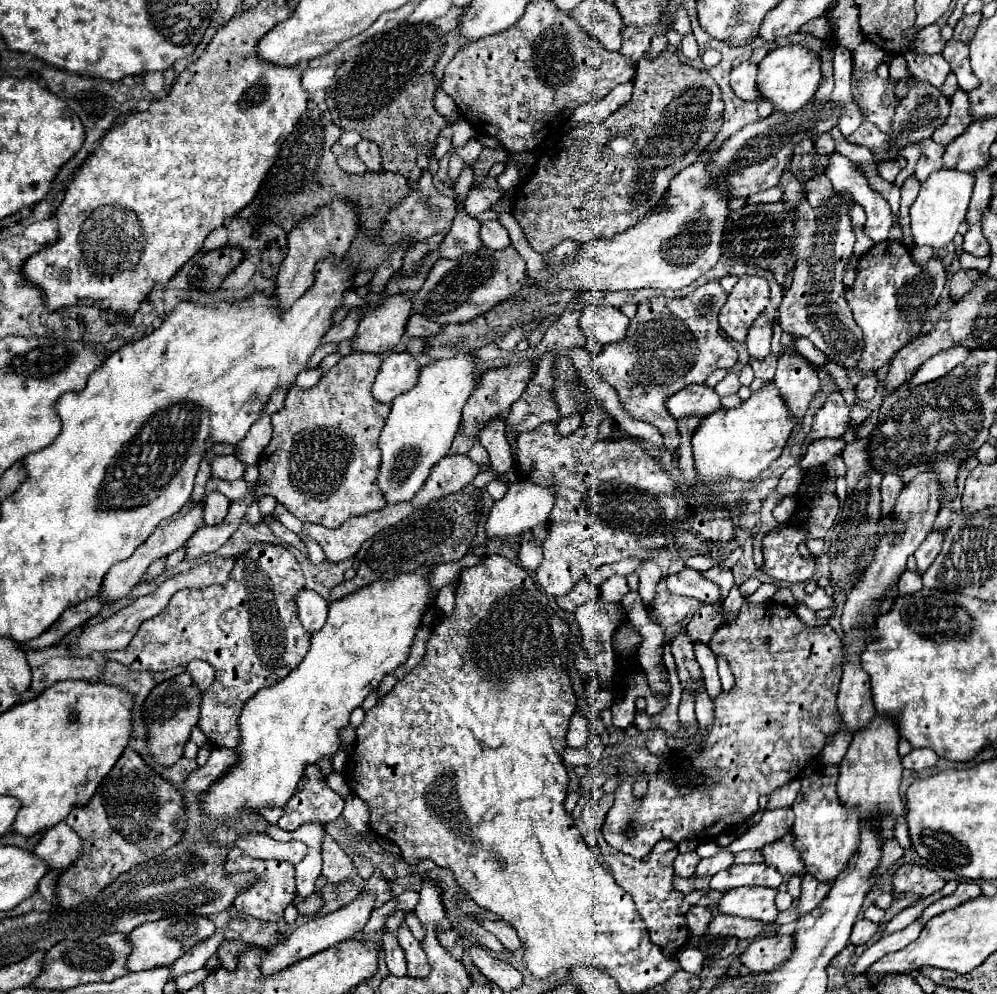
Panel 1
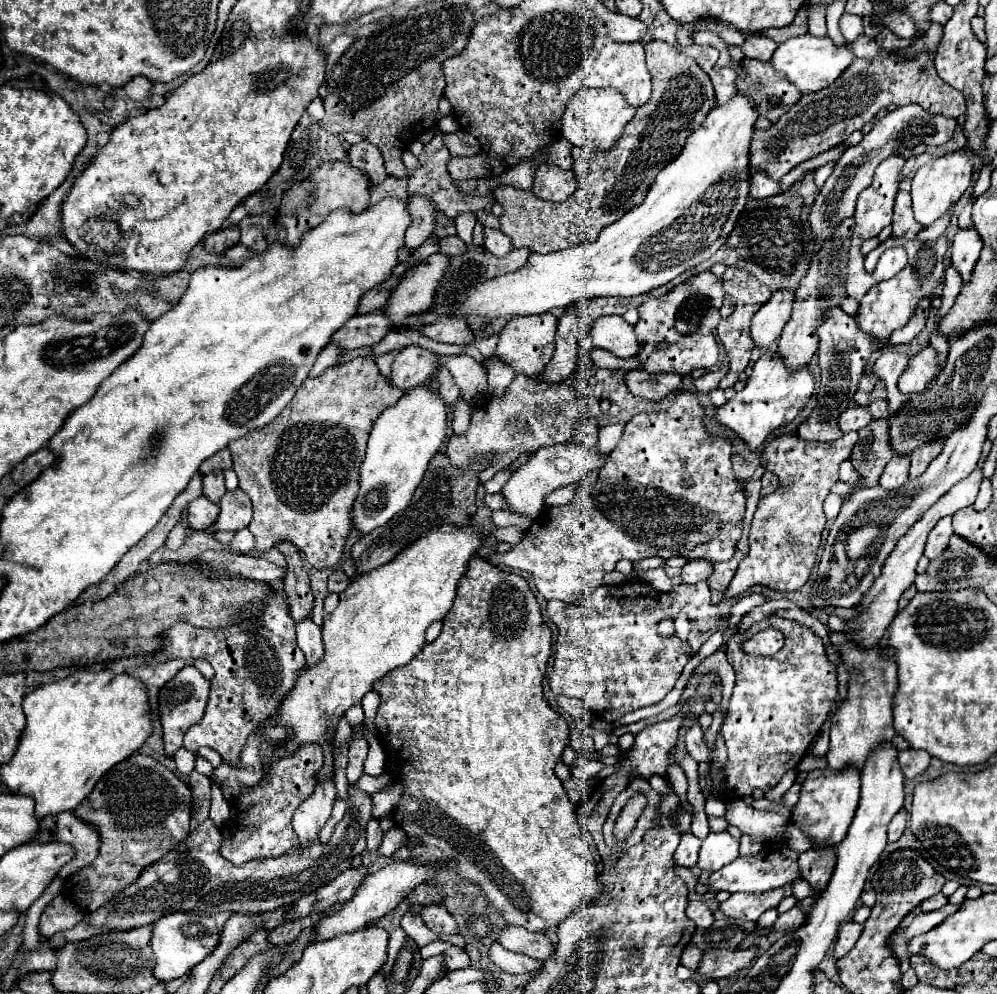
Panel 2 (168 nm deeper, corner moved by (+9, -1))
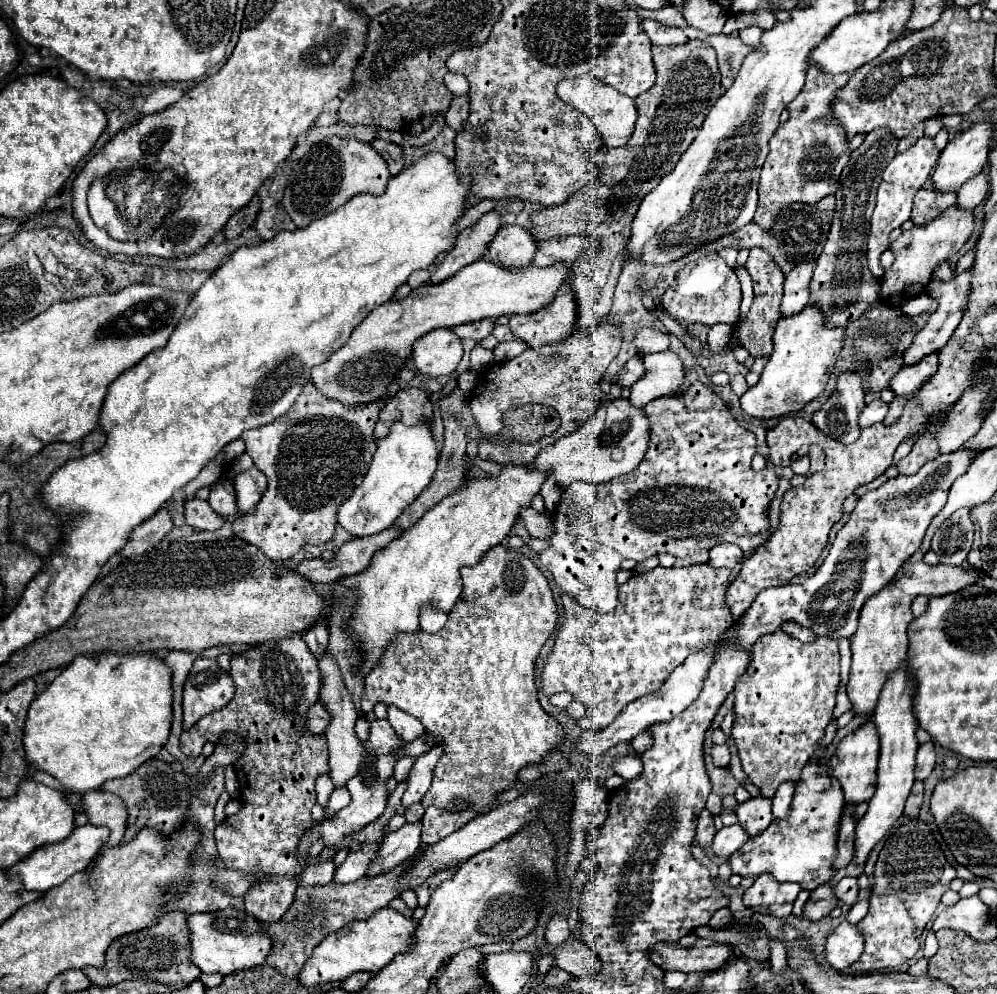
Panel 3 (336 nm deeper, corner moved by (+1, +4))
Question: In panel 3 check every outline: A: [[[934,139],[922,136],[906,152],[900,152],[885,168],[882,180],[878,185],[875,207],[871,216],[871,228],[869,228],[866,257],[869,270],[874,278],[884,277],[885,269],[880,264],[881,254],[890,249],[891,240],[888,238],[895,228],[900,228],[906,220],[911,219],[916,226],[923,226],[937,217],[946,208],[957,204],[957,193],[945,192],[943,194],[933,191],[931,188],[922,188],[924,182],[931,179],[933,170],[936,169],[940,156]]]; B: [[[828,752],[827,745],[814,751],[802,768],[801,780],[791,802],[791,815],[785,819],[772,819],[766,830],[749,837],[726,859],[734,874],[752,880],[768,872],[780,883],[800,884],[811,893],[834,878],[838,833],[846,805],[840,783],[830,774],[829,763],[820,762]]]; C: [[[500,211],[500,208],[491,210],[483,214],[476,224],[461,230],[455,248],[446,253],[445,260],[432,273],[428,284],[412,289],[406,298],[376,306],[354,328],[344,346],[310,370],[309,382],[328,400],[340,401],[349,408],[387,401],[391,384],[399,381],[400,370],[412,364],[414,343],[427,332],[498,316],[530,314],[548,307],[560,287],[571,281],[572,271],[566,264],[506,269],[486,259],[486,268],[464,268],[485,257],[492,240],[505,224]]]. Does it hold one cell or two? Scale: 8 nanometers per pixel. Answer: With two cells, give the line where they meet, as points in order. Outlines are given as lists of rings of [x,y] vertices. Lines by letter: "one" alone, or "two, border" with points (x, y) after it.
A: two, border (921, 187), (912, 200), (911, 218)
B: one
C: two, border (463, 268), (438, 283), (429, 283)

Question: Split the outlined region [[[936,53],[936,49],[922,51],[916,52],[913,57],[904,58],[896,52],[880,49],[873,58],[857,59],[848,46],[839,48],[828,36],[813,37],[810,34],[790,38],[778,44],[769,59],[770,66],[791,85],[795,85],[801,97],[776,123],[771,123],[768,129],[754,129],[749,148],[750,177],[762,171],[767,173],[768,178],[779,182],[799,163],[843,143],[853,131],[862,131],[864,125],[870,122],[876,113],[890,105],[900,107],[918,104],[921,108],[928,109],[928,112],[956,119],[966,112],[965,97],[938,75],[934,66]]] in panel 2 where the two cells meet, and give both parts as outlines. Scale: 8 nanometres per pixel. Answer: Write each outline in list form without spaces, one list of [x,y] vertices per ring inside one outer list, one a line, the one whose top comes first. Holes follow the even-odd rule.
[[[806,34],[778,44],[769,63],[776,73],[784,76],[791,85],[795,85],[800,94],[808,94],[821,91],[834,83],[852,64],[854,58],[854,53],[848,46],[839,48],[830,37],[813,37],[813,35]]]
[[[880,49],[873,58],[854,58],[834,83],[821,91],[801,94],[768,129],[754,129],[749,148],[750,177],[762,171],[779,182],[799,163],[843,143],[853,131],[862,131],[876,113],[890,105],[918,104],[928,112],[956,119],[966,112],[965,97],[938,75],[934,66],[936,53],[936,49],[922,51],[904,58]]]

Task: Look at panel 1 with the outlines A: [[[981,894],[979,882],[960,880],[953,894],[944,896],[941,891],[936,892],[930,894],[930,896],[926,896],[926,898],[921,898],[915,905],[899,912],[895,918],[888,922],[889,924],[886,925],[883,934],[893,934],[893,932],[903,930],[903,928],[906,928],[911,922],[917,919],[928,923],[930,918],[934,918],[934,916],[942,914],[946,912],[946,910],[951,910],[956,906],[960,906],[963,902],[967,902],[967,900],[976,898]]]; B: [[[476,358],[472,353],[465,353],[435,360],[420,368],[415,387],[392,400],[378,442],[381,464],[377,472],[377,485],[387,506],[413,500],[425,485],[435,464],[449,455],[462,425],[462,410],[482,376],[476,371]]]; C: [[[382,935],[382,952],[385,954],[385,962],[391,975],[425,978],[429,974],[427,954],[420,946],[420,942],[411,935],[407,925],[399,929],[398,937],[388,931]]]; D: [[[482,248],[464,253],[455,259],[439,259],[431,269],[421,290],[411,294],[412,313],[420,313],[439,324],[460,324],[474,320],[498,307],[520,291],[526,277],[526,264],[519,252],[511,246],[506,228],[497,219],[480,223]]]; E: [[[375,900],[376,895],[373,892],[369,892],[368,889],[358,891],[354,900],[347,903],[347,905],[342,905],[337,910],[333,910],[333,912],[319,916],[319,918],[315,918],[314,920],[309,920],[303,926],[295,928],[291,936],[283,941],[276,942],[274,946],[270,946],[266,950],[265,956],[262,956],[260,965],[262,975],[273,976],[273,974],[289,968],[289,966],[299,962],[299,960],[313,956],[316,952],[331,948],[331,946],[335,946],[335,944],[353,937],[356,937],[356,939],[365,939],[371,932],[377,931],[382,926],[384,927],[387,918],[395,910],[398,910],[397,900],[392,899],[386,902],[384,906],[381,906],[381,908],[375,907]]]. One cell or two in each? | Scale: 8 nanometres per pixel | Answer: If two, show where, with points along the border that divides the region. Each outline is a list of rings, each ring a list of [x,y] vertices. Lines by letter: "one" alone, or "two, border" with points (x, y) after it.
A: two, border (944, 896), (931, 903), (921, 913), (920, 918)
B: one
C: two, border (398, 937), (398, 944), (405, 955), (406, 975)
D: two, border (482, 245), (492, 249), (502, 249), (510, 245)
E: two, border (375, 907), (364, 927), (356, 936)

